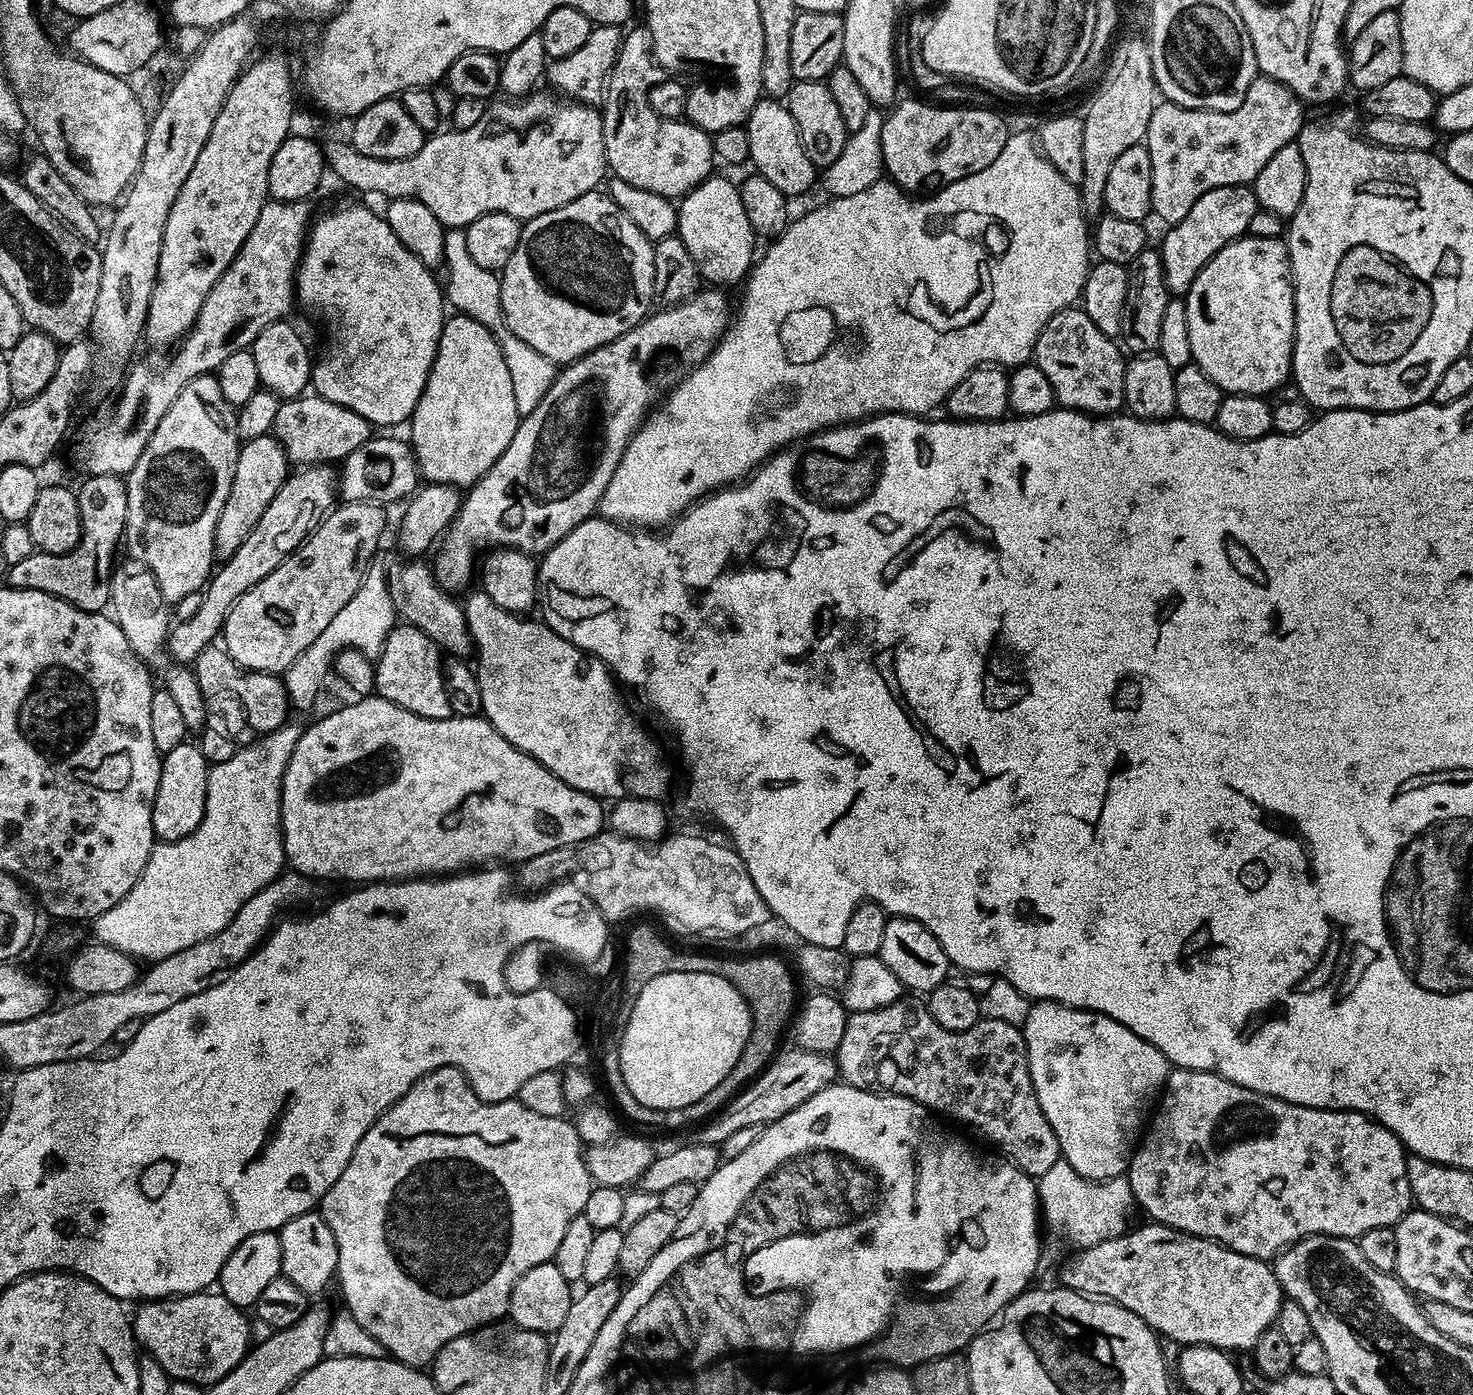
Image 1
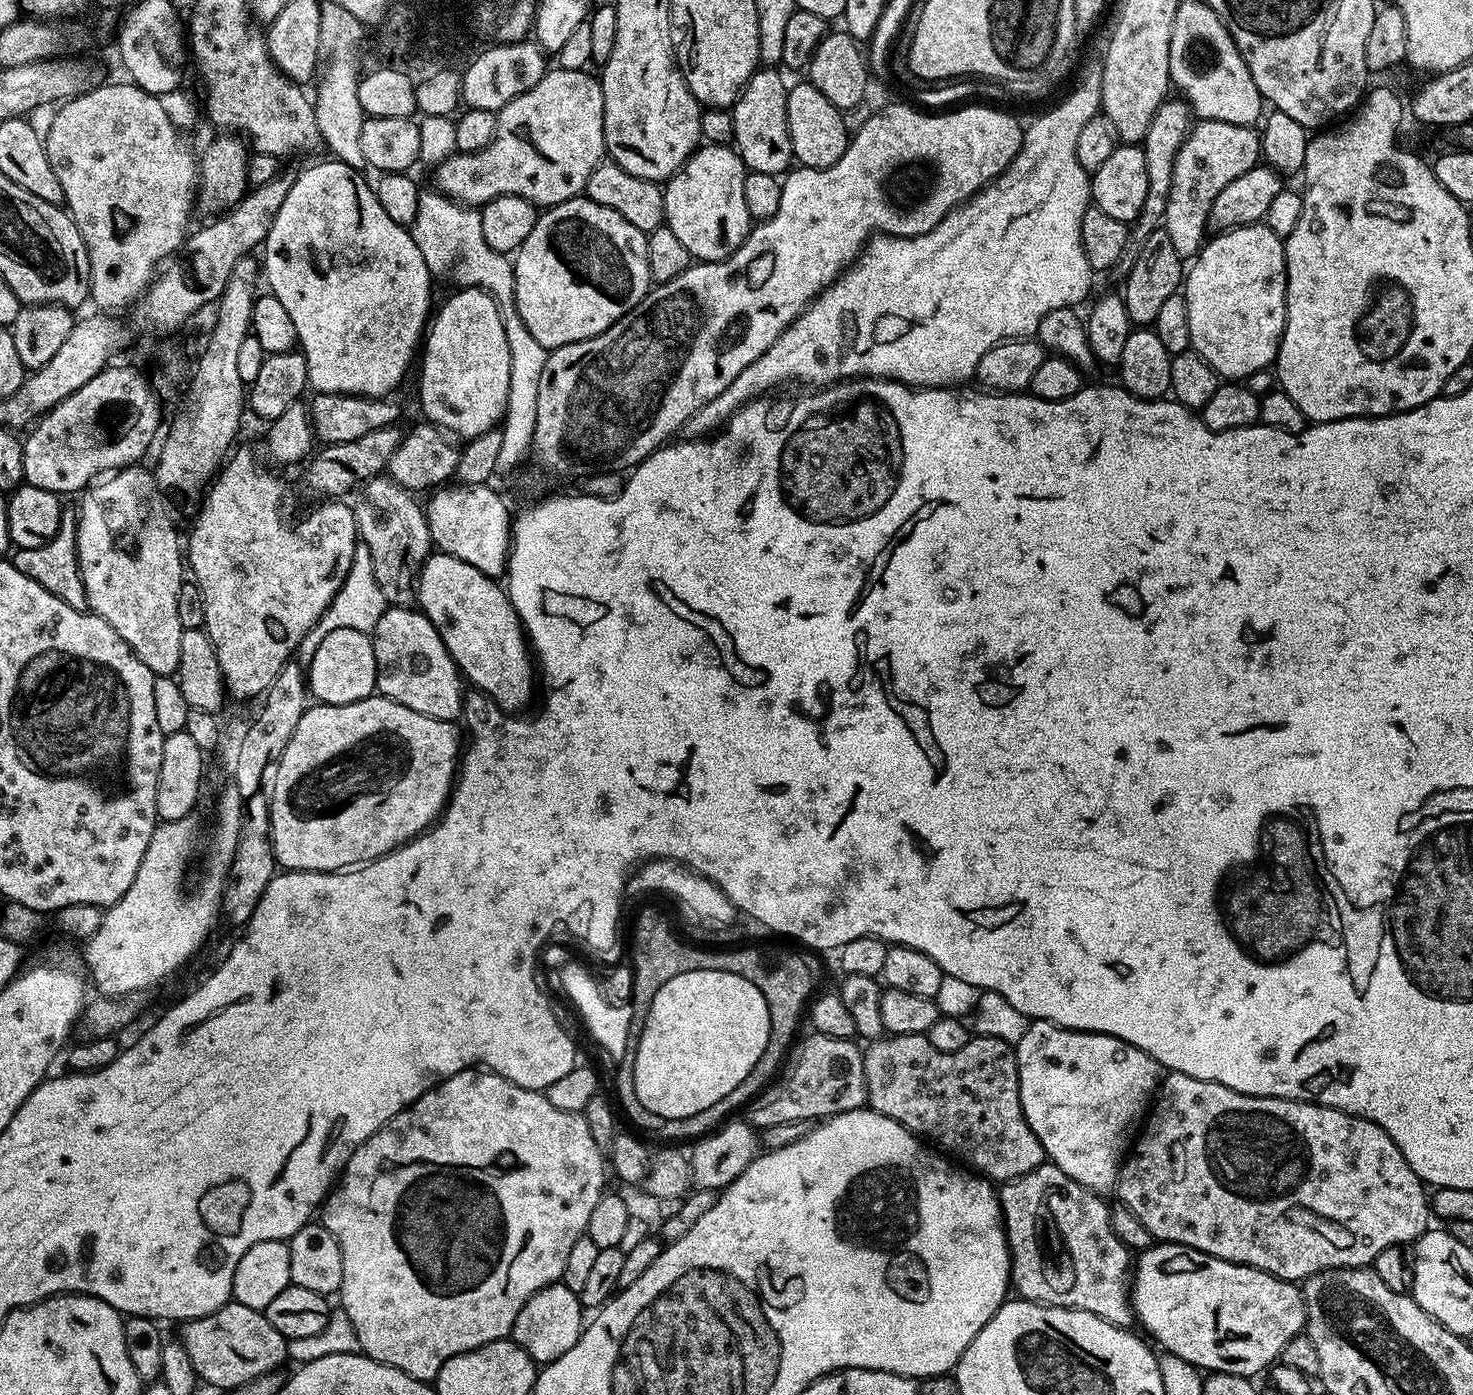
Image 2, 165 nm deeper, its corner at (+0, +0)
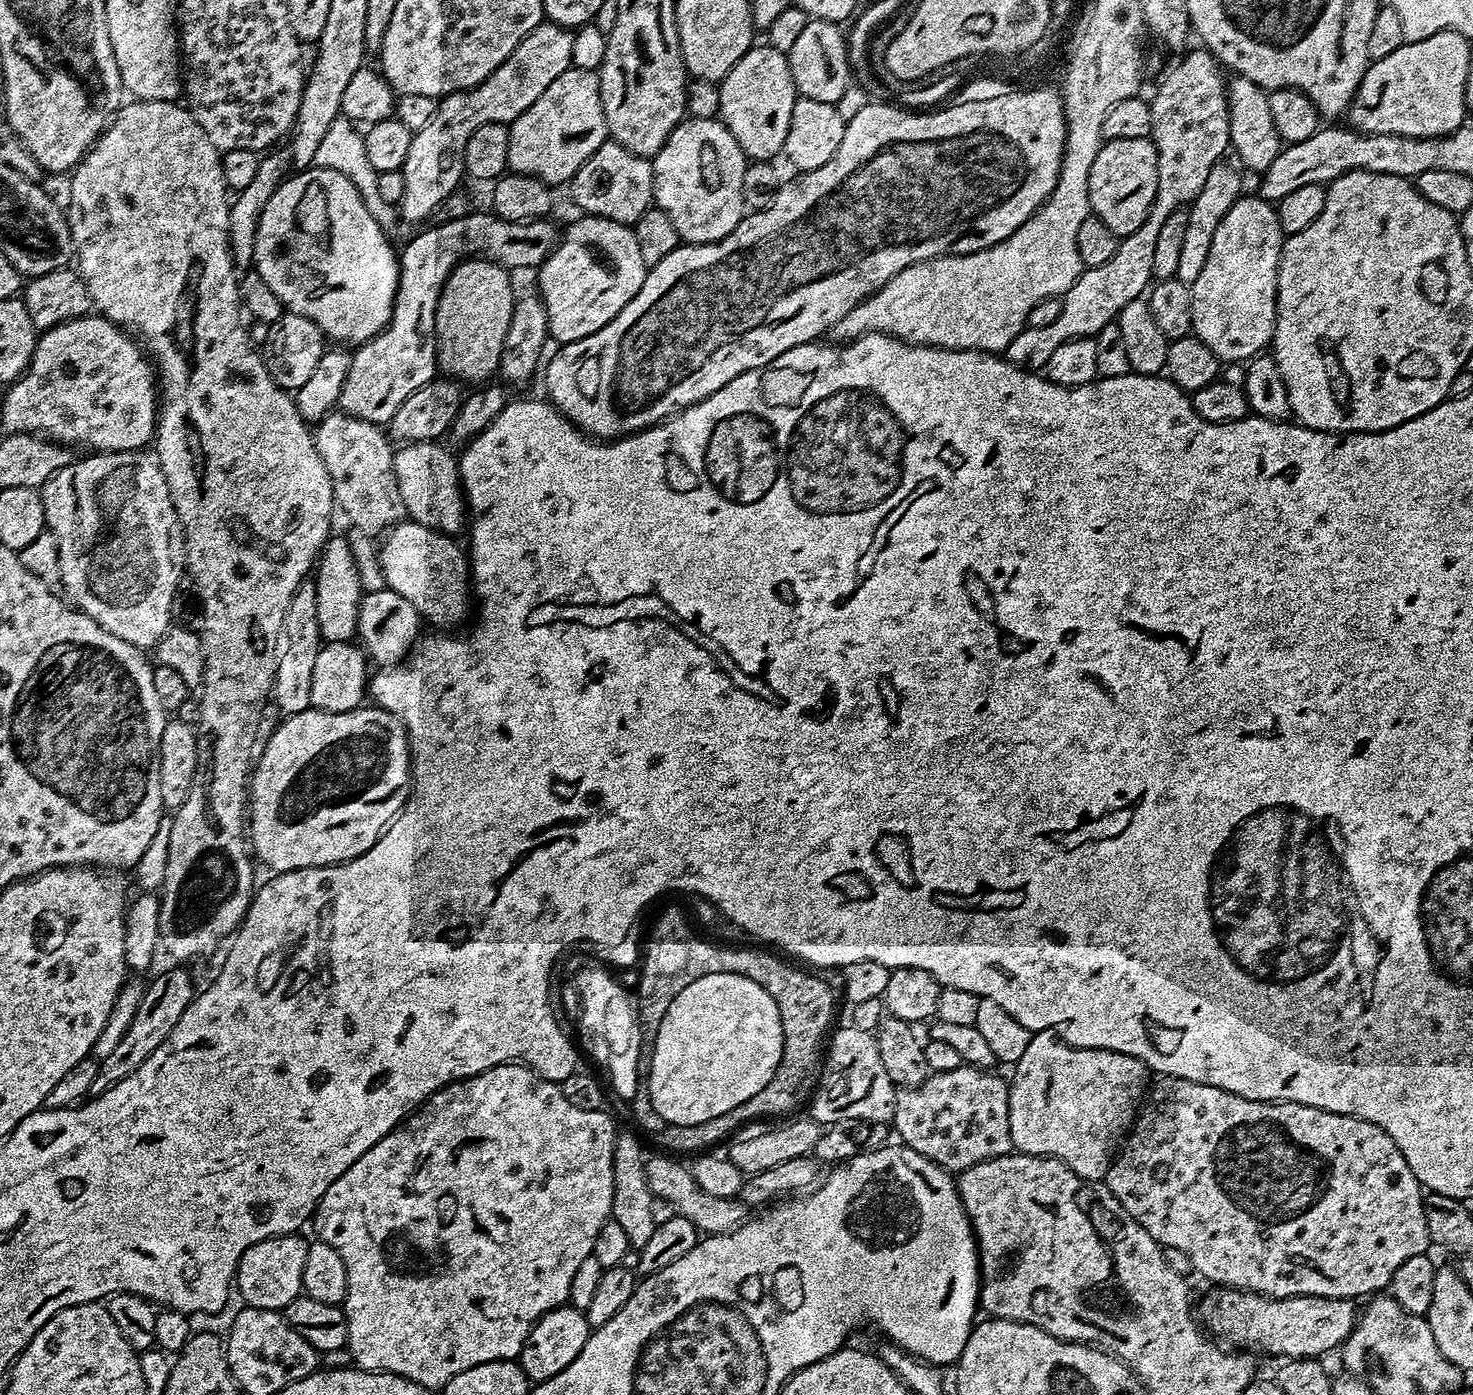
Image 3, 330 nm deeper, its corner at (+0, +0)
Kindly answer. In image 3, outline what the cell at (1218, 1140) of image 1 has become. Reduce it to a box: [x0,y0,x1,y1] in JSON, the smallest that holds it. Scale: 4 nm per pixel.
[1106,1076,1430,1300]

